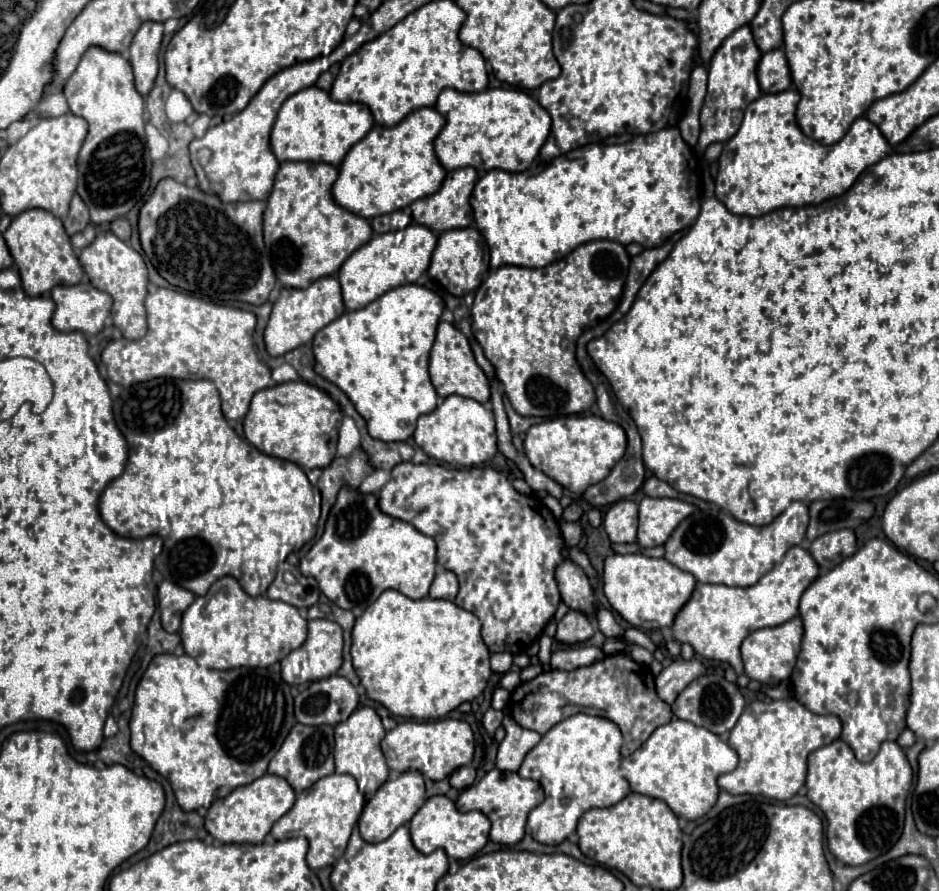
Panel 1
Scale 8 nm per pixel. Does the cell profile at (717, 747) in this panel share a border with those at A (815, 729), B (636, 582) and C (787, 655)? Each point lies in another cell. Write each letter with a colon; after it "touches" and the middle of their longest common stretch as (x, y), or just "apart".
A: touches (732, 769)
B: apart
C: apart

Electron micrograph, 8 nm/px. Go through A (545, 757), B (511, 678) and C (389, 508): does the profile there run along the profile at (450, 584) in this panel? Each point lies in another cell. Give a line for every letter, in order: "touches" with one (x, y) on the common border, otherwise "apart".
A: apart
B: apart
C: touches (456, 578)

